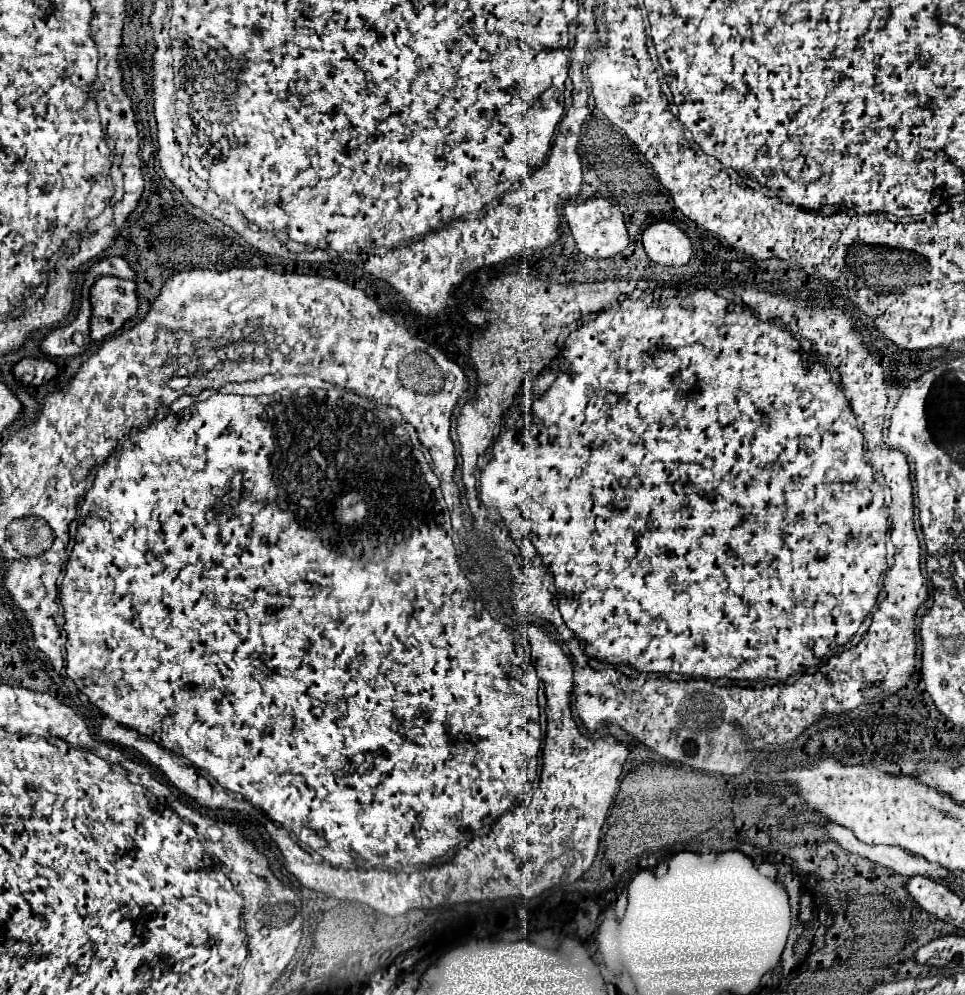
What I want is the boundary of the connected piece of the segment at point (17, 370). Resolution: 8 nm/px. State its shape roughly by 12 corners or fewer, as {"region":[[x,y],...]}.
{"region":[[24,358],[14,366],[22,380],[32,374],[32,386],[58,376],[48,358]]}

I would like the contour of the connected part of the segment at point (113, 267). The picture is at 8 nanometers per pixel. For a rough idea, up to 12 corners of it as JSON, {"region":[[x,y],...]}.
{"region":[[120,256],[100,260],[86,274],[82,290],[100,276],[136,280],[136,272]]}

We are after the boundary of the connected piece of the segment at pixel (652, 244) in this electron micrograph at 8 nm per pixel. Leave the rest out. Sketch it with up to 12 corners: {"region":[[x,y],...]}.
{"region":[[658,220],[642,234],[652,262],[688,264],[690,238]]}

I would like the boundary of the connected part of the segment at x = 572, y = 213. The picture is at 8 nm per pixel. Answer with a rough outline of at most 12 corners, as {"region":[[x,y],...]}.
{"region":[[604,198],[570,202],[576,248],[612,258],[628,246],[622,212]]}

